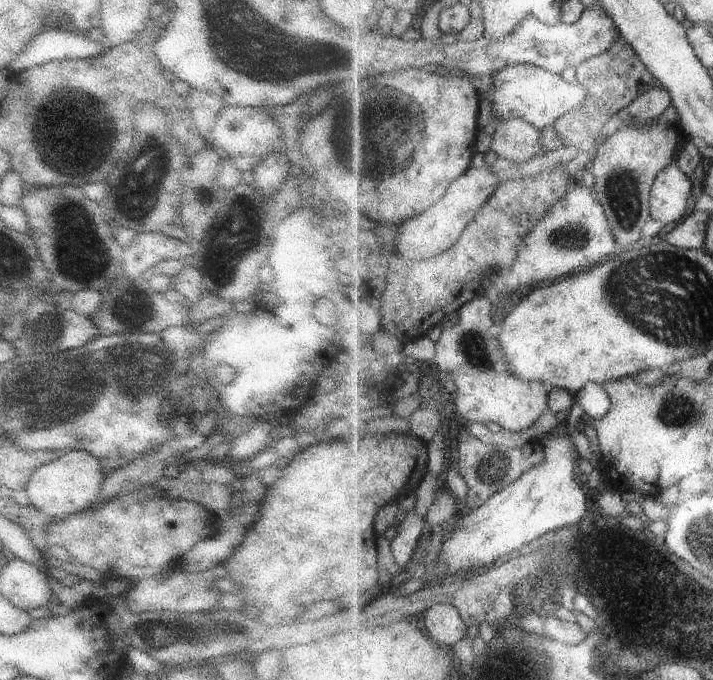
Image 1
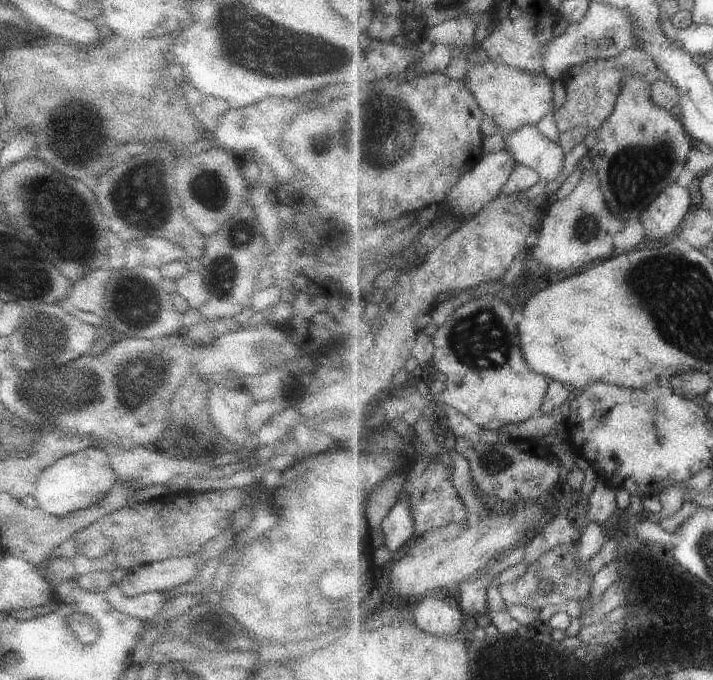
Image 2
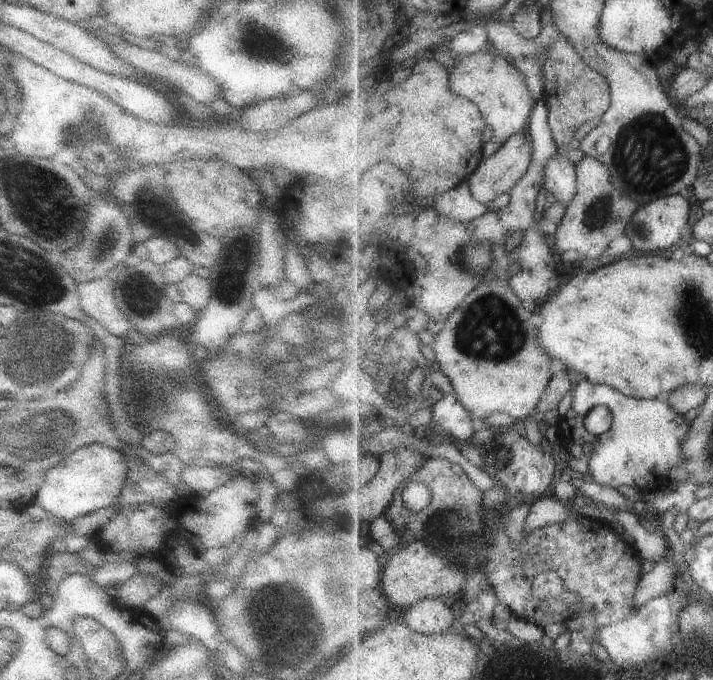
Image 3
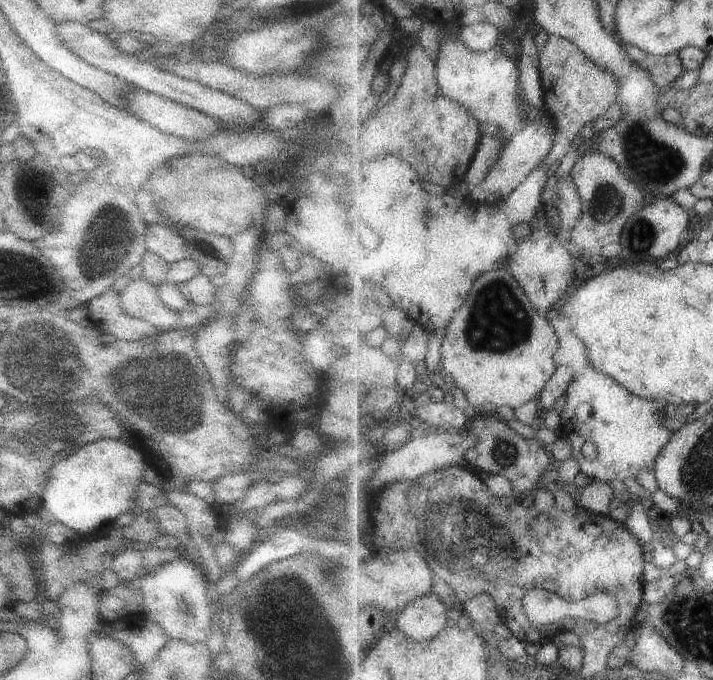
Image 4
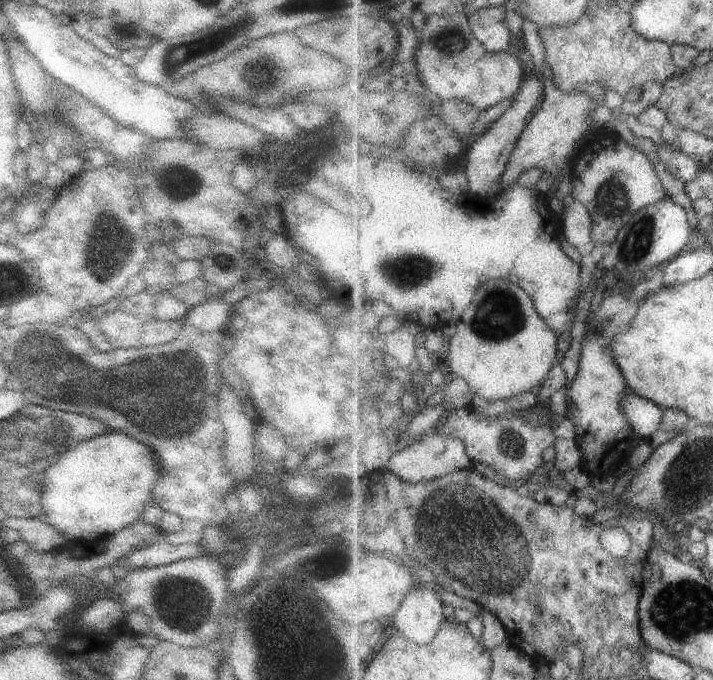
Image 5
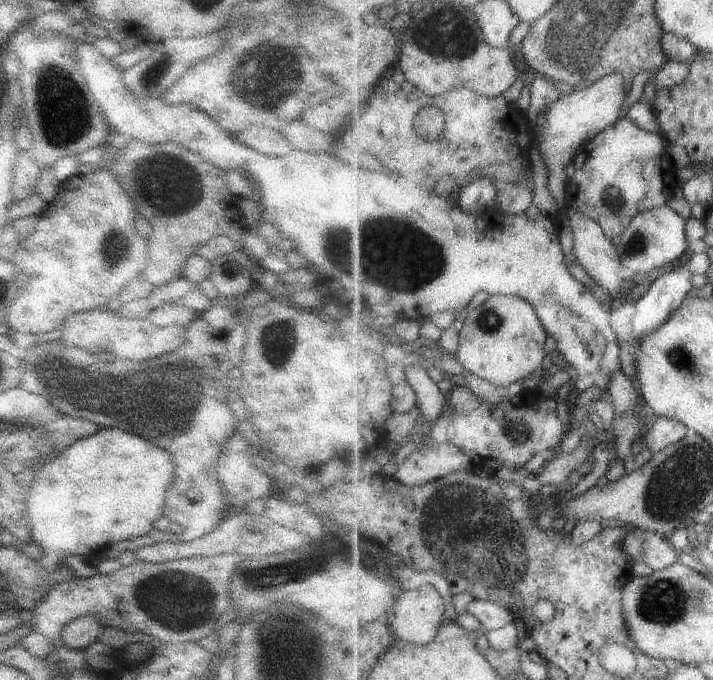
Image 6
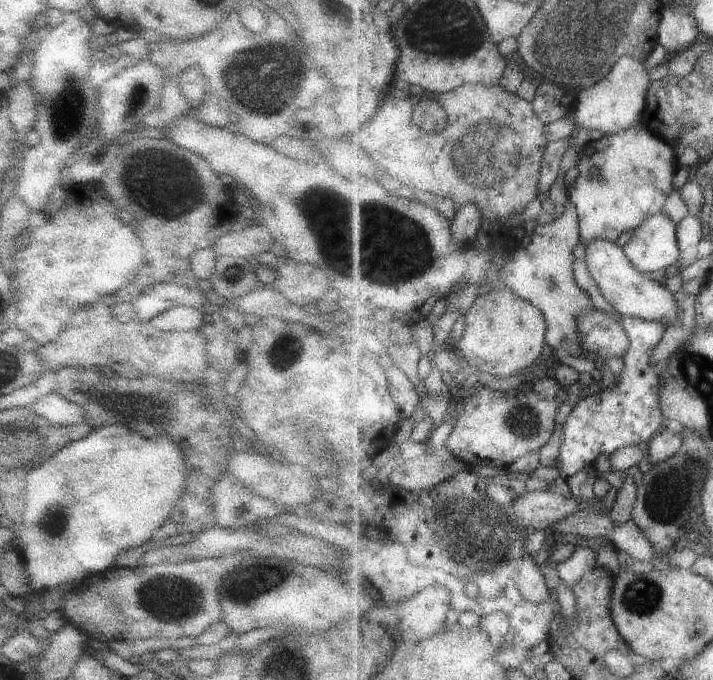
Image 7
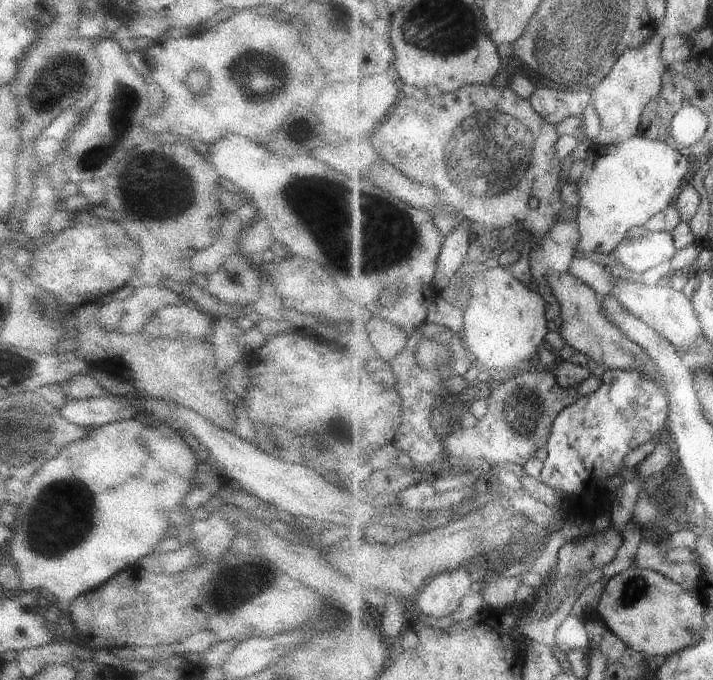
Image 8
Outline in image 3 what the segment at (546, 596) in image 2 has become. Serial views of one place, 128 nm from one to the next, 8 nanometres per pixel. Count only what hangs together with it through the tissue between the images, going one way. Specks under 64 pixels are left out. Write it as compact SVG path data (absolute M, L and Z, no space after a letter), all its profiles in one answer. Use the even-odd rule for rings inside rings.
M430 457L426 464L411 476L409 481L425 483L431 489L432 500L425 509L418 512L418 510L410 510L410 506L406 506L403 487L396 491L394 502L388 508L386 516L396 526L403 546L414 541L424 540L429 549L438 549L446 558L452 560L452 564L466 568L469 573L482 568L488 574L488 582L497 590L499 602L511 609L514 616L542 627L562 620L566 622L575 616L580 617L580 614L576 612L576 606L570 606L563 600L552 599L547 603L535 597L533 590L535 580L546 571L558 572L562 576L562 580L566 582L564 591L577 592L578 596L582 598L584 606L590 606L597 611L600 616L600 626L610 626L610 624L626 620L634 614L634 598L640 588L638 578L641 581L647 571L648 563L641 557L634 545L622 538L622 533L614 530L610 522L581 515L580 518L568 520L564 524L546 526L534 530L530 534L524 533L522 546L514 546L505 528L505 514L515 501L506 500L502 506L499 506L500 521L496 524L495 529L489 522L486 524L487 520L483 518L485 510L482 503L484 492L470 479L464 466L445 458Z

